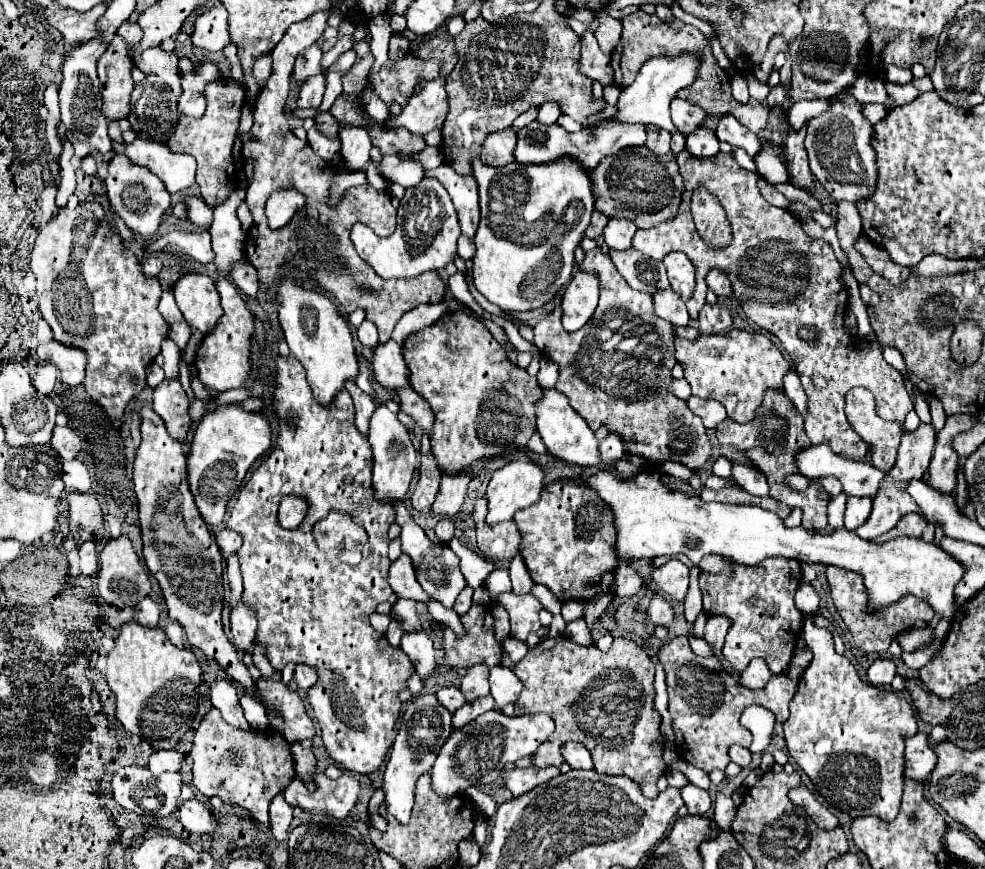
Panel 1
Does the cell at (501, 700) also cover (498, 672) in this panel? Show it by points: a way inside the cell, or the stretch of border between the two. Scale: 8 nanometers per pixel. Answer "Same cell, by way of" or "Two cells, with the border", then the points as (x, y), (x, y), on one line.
Same cell, by way of (502, 686)

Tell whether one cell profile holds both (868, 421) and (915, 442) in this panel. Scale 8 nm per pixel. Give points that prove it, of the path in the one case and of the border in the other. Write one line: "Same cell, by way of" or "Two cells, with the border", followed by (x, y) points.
Two cells, with the border (886, 473), (889, 472), (889, 470), (894, 466), (894, 461), (896, 461), (897, 459), (898, 445), (901, 443), (901, 438), (904, 436), (904, 433)

